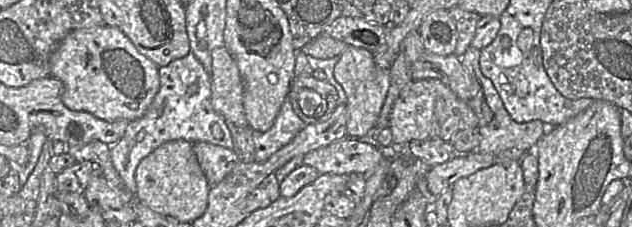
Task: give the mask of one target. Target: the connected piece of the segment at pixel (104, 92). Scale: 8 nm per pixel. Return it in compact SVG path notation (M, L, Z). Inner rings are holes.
M106 24L70 32L50 56L53 77L63 83L62 101L71 110L86 111L105 121L138 120L148 109L159 90L159 67L142 55L117 27Z

